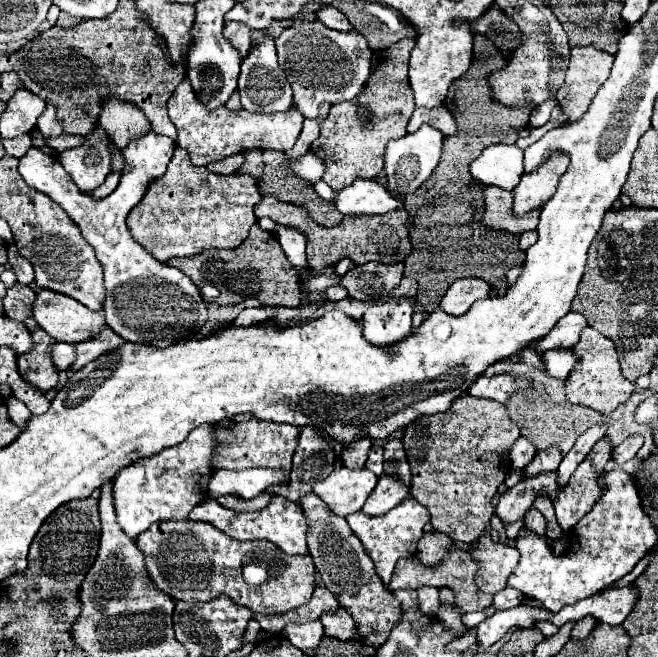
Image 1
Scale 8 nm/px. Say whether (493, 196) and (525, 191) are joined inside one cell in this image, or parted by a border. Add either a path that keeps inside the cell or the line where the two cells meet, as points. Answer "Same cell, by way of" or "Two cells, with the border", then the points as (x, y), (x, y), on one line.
Two cells, with the border (512, 191), (513, 204), (511, 211), (516, 216), (523, 216), (528, 212), (534, 211), (535, 209), (541, 209)

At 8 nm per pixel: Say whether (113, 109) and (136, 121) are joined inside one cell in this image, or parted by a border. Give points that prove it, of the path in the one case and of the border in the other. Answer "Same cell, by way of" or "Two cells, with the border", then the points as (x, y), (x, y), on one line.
Same cell, by way of (125, 119)

